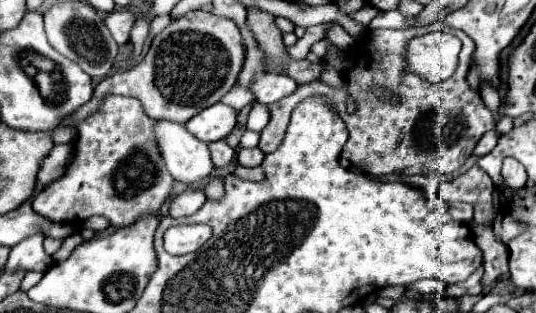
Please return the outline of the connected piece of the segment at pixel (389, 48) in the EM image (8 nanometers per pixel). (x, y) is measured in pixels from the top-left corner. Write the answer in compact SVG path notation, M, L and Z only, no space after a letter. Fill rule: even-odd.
M376 29L376 31L370 31L366 35L366 39L362 41L364 47L360 49L360 57L366 57L370 55L370 61L368 63L354 63L352 71L350 71L350 77L348 77L348 95L356 99L358 103L358 111L348 115L346 109L344 109L344 91L340 89L332 89L328 85L324 85L322 81L312 81L308 85L300 85L292 95L268 105L268 111L270 111L270 123L266 125L266 129L262 131L260 135L260 149L264 153L272 153L274 149L278 149L278 145L282 143L282 137L286 133L286 125L288 125L288 119L290 119L290 113L292 109L308 97L324 97L328 103L332 103L332 107L336 111L338 117L346 123L348 127L348 133L350 133L350 139L348 143L344 145L340 157L342 159L348 159L350 163L354 163L356 167L362 167L366 173L370 175L392 175L392 173L400 173L400 175L448 175L456 169L460 169L466 159L472 155L476 143L480 141L480 137L494 127L494 117L486 105L482 103L482 97L468 85L466 81L466 73L470 69L470 55L472 55L472 41L470 37L466 37L462 31L456 31L458 39L462 41L462 51L460 51L460 57L458 57L458 67L454 71L454 75L442 83L428 83L424 81L422 77L412 73L406 73L406 45L410 39L416 37L416 29ZM374 53L384 53L386 55L382 59L376 59ZM376 85L382 85L386 89L390 89L392 93L398 95L398 103L380 103L374 95L372 95L372 87Z

